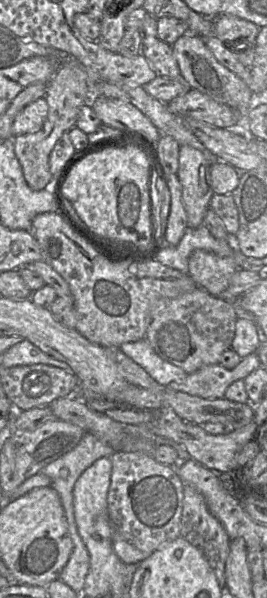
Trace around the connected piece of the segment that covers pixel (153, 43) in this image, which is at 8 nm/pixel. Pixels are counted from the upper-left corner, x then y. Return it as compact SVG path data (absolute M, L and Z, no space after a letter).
M158 37L142 39L142 52L159 76L176 78L181 76L180 68L171 44Z

